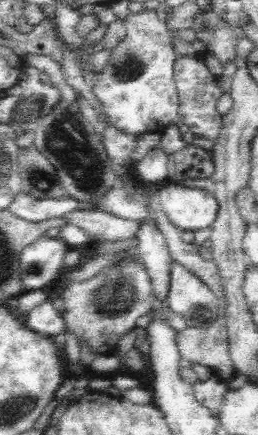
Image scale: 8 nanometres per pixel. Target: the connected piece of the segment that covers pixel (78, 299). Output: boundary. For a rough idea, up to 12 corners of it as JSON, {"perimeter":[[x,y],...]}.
{"perimeter":[[124,256],[63,285],[26,324],[114,356],[158,309],[147,268]]}

